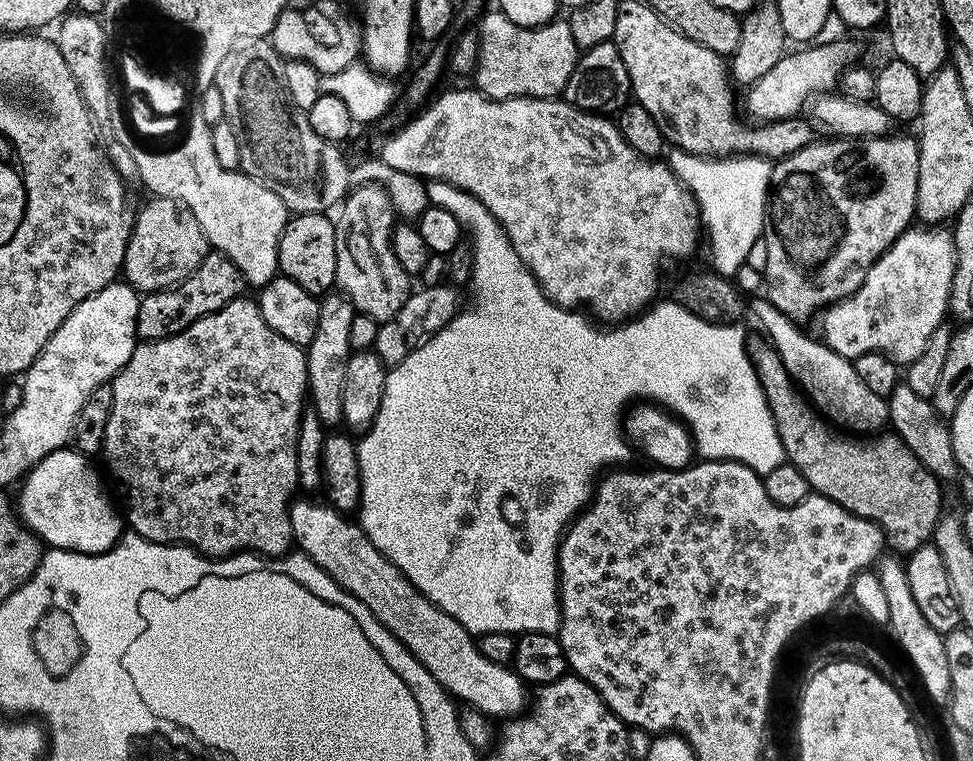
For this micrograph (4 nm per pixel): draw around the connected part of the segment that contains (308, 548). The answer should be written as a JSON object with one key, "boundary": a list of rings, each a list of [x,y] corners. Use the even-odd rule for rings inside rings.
{"boundary":[[[312,498],[300,499],[293,499],[290,510],[290,524],[295,547],[311,558],[323,572],[330,574],[330,578],[338,582],[342,590],[358,598],[358,602],[362,602],[362,606],[370,610],[372,618],[382,622],[382,626],[386,626],[386,630],[390,630],[390,634],[394,634],[394,638],[398,638],[398,642],[406,646],[408,653],[419,664],[426,666],[426,670],[444,687],[444,691],[449,696],[455,698],[460,704],[469,704],[482,710],[490,718],[497,718],[496,716],[511,718],[525,711],[526,685],[524,681],[512,671],[511,667],[490,662],[490,658],[486,658],[486,654],[480,652],[479,643],[474,639],[473,633],[465,630],[457,620],[442,611],[434,602],[430,602],[430,598],[422,595],[412,585],[410,578],[406,578],[406,574],[402,574],[402,570],[398,570],[394,562],[387,560],[376,549],[374,542],[370,542],[370,538],[355,519],[336,511],[327,503],[315,504]]]}

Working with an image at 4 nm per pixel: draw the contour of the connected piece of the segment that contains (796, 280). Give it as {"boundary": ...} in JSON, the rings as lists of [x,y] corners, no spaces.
{"boundary":[[[874,136],[853,142],[848,138],[832,138],[829,144],[813,142],[807,144],[802,150],[777,160],[772,166],[774,177],[770,185],[768,207],[764,209],[764,231],[762,233],[762,249],[764,248],[764,289],[763,295],[767,300],[777,307],[782,314],[789,316],[792,321],[803,322],[808,320],[816,311],[827,309],[829,306],[852,296],[862,286],[870,266],[881,256],[888,247],[908,231],[916,214],[916,195],[918,194],[918,154],[920,145],[915,139],[908,136]]]}

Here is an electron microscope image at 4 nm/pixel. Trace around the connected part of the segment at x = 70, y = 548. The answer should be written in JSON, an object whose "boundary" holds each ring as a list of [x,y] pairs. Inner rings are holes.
{"boundary":[[[65,446],[42,458],[33,468],[27,471],[18,496],[18,515],[25,528],[28,528],[49,549],[63,550],[65,552],[109,552],[115,544],[125,535],[126,524],[121,513],[112,505],[104,484],[100,481],[98,473],[92,469],[93,461],[80,452]]]}

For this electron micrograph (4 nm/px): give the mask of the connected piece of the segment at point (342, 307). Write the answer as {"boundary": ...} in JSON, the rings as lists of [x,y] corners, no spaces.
{"boundary":[[[328,294],[320,300],[318,310],[318,330],[306,345],[306,374],[308,375],[308,394],[311,408],[326,426],[344,424],[342,414],[342,390],[346,383],[346,362],[351,358],[350,322],[354,322],[357,311],[343,294]]]}

